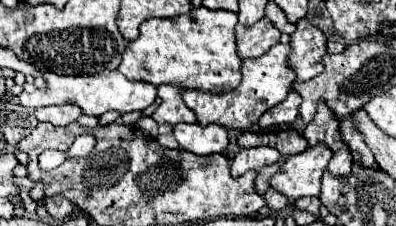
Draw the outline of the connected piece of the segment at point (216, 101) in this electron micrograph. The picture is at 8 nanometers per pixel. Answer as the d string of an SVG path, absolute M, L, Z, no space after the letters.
M277 43L263 57L247 59L247 69L243 67L243 81L231 93L215 95L215 93L197 91L197 89L195 91L193 89L185 89L185 91L181 91L181 97L183 97L185 105L195 111L197 121L201 125L217 123L217 125L223 125L227 129L249 129L251 125L255 125L259 121L259 117L265 111L269 111L271 107L279 105L287 97L287 93L291 91L291 85L293 85L293 81L297 77L289 69L289 55L291 53L293 53L291 45Z

